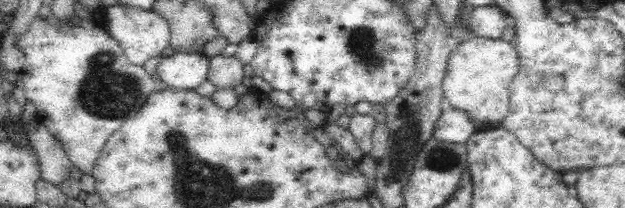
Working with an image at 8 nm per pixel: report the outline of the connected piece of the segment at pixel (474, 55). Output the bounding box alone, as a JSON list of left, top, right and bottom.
[442,36,520,123]

